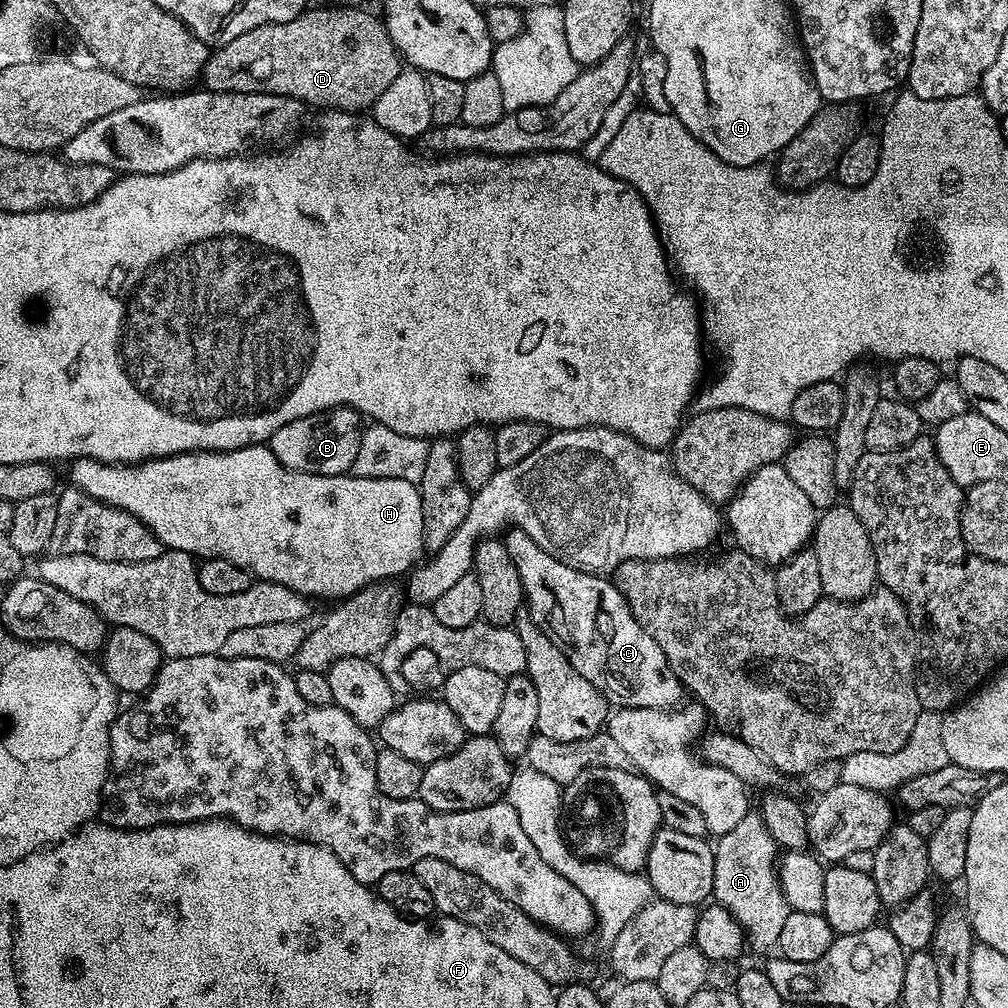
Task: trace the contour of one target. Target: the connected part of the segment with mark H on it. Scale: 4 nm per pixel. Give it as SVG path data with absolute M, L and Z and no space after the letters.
M267 443L251 444L229 452L180 452L176 456L162 456L159 460L142 460L139 464L103 464L97 460L77 458L71 461L70 468L72 468L71 483L75 487L90 498L101 500L103 504L109 504L134 514L134 518L138 518L163 542L165 549L173 552L185 552L186 555L193 558L206 560L226 558L226 562L234 562L234 566L242 566L242 570L251 572L257 581L269 580L278 586L286 586L303 596L315 598L317 601L320 599L339 602L353 596L368 584L403 577L426 552L424 527L422 526L422 498L417 485L402 482L402 478L362 478L351 474L315 476L305 472L295 472L282 466L282 462L278 462L278 458L274 458L271 447Z

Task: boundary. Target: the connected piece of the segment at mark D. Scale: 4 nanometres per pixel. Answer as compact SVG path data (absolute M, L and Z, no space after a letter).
M316 8L305 10L290 22L263 24L234 42L226 42L209 51L202 73L203 87L209 92L257 92L289 96L305 105L337 112L363 113L383 94L402 71L402 57L379 15L371 16L360 8Z

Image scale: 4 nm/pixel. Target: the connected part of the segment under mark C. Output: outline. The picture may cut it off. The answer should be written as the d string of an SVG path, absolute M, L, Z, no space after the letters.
M509 527L502 539L514 566L518 566L518 578L522 578L527 615L552 637L552 641L566 654L570 666L574 666L574 670L578 670L586 682L594 685L609 705L616 708L672 710L685 699L686 689L669 668L662 646L658 646L658 642L654 642L654 638L650 638L650 634L638 626L626 598L622 598L611 579L595 572L574 570L574 566L558 562L558 558L546 554L546 550L542 550L542 546L538 546L538 542L534 542L534 538L520 528Z

